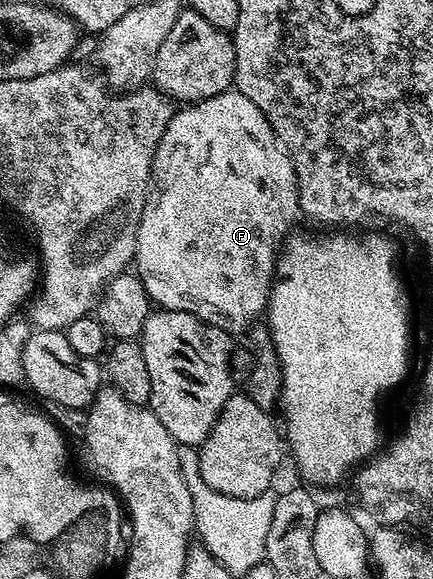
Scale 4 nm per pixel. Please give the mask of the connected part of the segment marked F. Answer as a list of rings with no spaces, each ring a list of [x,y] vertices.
[[[229,91],[214,95],[205,101],[185,104],[175,110],[156,148],[152,176],[155,189],[154,200],[145,208],[140,220],[134,262],[134,272],[146,287],[149,302],[155,303],[161,309],[189,313],[197,317],[199,321],[203,321],[205,325],[215,325],[217,329],[227,329],[229,333],[239,335],[243,329],[250,328],[259,317],[261,320],[265,316],[268,296],[276,275],[278,250],[283,246],[289,234],[293,232],[292,224],[295,223],[296,217],[298,218],[300,213],[300,188],[296,186],[296,172],[287,151],[276,138],[275,131],[262,115],[262,111],[258,111],[258,107],[254,107],[254,103],[250,103],[250,99],[246,99],[246,95]]]

